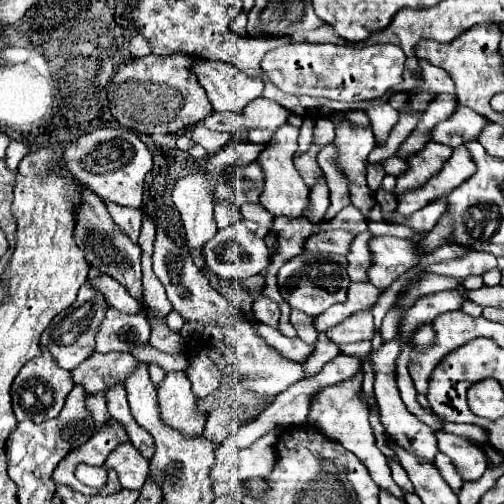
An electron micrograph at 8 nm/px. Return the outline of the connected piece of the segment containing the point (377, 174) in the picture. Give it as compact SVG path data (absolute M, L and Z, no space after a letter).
M381 162L367 166L367 184L369 184L373 190L379 188L383 176L385 176L385 170L383 170L383 164L381 164Z

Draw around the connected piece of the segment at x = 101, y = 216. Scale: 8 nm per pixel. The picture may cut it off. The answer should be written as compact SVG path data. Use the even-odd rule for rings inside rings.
M81 188L81 206L75 226L75 242L85 252L85 260L91 268L101 270L103 274L113 276L117 282L123 284L127 291L137 300L143 300L143 286L141 283L141 248L131 242L131 238L121 232L121 228L109 216L107 204L97 198L89 188Z

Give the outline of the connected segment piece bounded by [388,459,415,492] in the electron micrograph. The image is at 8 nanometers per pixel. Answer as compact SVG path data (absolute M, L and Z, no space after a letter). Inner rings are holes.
M388 459L389 468L391 468L391 475L393 480L404 492L415 492L413 484L408 478L405 470L400 464Z

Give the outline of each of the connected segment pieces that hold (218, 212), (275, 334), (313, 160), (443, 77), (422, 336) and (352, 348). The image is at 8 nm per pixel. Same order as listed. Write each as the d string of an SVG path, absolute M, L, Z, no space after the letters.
M217 202L213 216L215 216L215 222L219 228L227 228L229 224L233 224L241 218L241 212L239 212L239 206L233 202Z
M253 322L253 326L261 338L265 338L275 350L279 350L285 358L289 358L293 362L305 362L305 358L309 358L309 354L313 354L315 346L305 344L301 338L287 338L279 330L265 326L265 324Z
M313 144L307 154L299 156L299 158L295 160L295 168L299 170L301 178L305 180L305 184L307 184L309 188L313 188L315 180L321 176L321 170L319 170L319 164L317 164L317 154L319 154L319 146Z
M419 59L419 64L424 80L422 90L432 90L435 93L438 93L438 90L455 90L454 82L445 70L421 59Z
M429 324L429 326L423 326L423 328L413 336L413 348L417 348L417 346L425 348L425 346L429 346L431 340L433 340L433 332L431 332L431 330L433 330L431 324Z
M371 340L354 344L341 344L339 347L341 348L341 354L347 356L361 356L367 354L371 351L371 348L373 348L373 346L371 346Z

